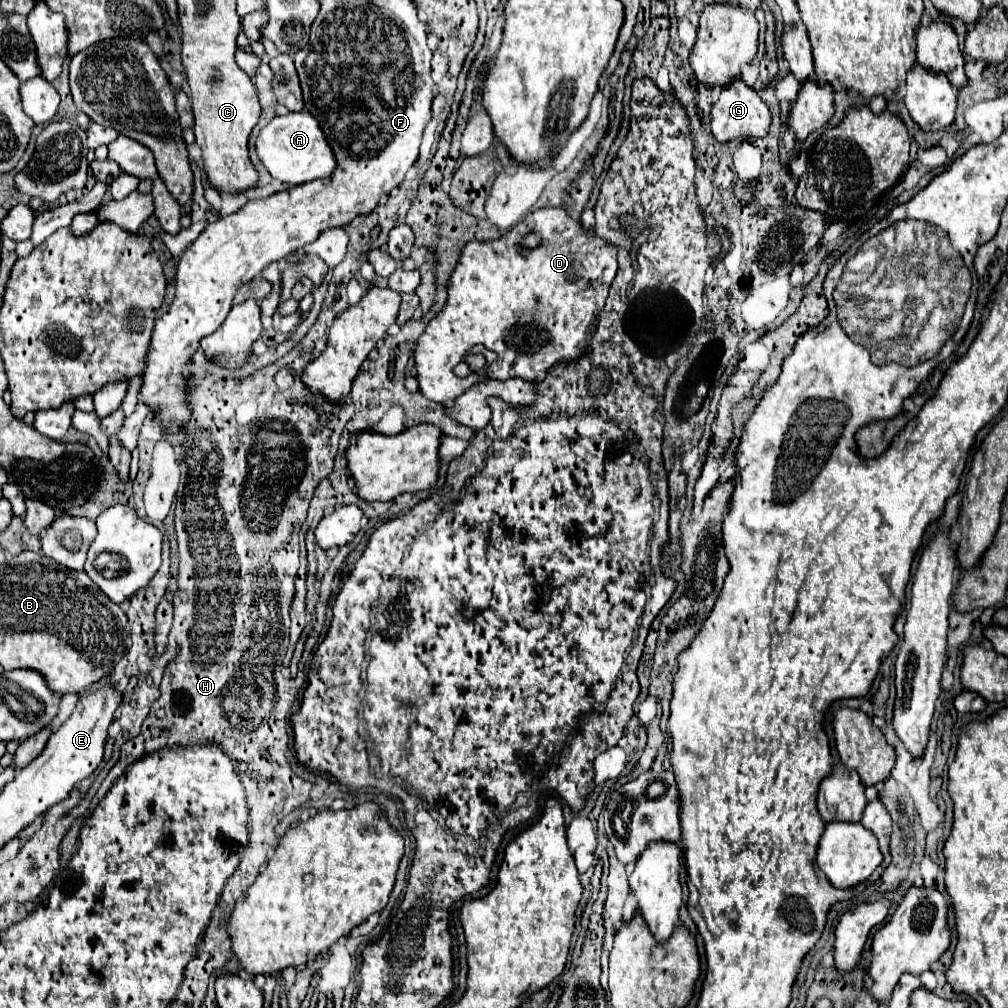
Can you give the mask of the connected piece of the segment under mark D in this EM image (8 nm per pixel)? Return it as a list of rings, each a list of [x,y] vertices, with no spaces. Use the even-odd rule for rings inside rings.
[[[564,207],[536,209],[500,239],[468,243],[452,273],[446,307],[428,323],[416,343],[416,377],[422,395],[436,403],[444,403],[456,399],[474,383],[480,383],[482,377],[478,373],[470,373],[464,379],[454,375],[454,367],[460,363],[462,355],[476,343],[498,353],[496,361],[488,367],[488,375],[494,379],[522,377],[524,381],[534,381],[556,361],[580,357],[594,335],[598,313],[604,307],[616,271],[618,247],[606,243],[606,239],[598,237],[594,231],[584,231],[582,223],[570,217]],[[532,233],[538,235],[538,243],[528,247],[526,237]],[[588,273],[604,273],[604,277],[598,279],[598,275],[594,277]]]

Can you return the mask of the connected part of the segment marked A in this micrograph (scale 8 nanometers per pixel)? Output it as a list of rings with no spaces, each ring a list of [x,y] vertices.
[[[308,111],[300,113],[286,113],[280,117],[274,117],[258,135],[256,139],[256,151],[264,167],[274,179],[280,179],[288,185],[302,185],[306,181],[314,179],[326,179],[334,173],[336,159],[332,147],[326,143],[326,135],[322,135],[322,129],[318,127],[318,121],[314,115],[308,115]]]

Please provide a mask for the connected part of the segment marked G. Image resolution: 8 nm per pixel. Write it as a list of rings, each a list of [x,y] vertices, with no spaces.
[[[734,79],[730,87],[722,91],[718,101],[712,107],[712,133],[718,143],[728,143],[734,139],[748,139],[748,137],[766,137],[770,127],[770,111],[764,101],[758,97],[756,91],[744,85],[742,79]]]

